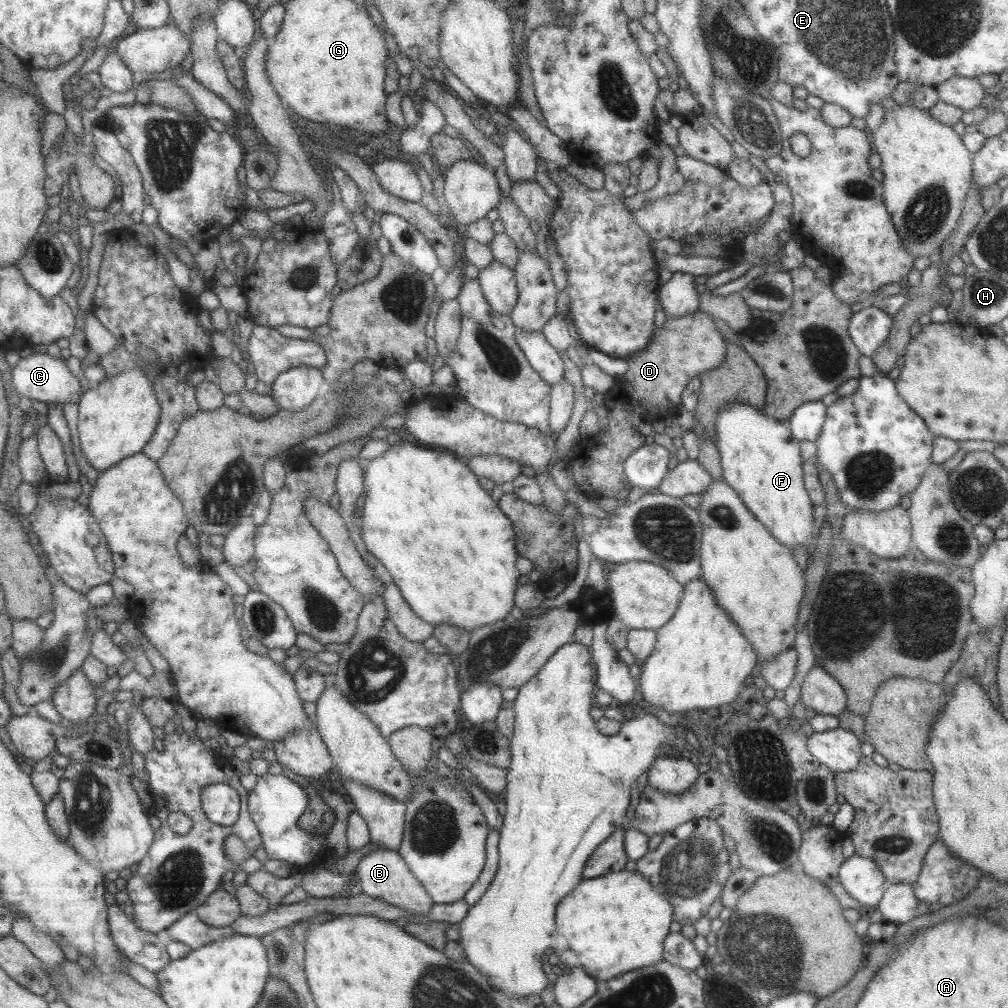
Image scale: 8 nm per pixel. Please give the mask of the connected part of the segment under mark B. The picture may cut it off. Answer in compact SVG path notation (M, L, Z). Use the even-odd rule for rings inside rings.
M383 848L370 852L359 861L355 872L358 876L360 892L367 896L377 898L397 908L405 908L409 913L427 913L433 906L426 889L411 874L405 862L399 857L396 851Z

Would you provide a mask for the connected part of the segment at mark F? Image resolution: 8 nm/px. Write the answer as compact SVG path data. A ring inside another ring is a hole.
M731 400L727 406L724 406L722 410L718 412L717 418L715 419L715 446L720 454L720 463L723 473L723 481L725 481L743 501L743 504L749 509L749 512L773 535L773 538L780 542L783 546L786 546L789 550L793 550L796 546L802 544L806 549L811 549L809 541L812 539L812 534L814 531L812 504L810 503L810 498L806 493L804 487L804 480L802 475L802 462L801 457L799 457L799 442L791 436L790 429L786 422L775 420L759 411L755 408L751 408L747 402L742 400Z

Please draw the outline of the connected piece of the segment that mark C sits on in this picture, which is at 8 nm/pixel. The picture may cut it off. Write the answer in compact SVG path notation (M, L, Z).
M31 353L25 358L20 358L17 364L10 370L11 384L14 390L21 396L26 396L28 399L38 400L44 403L60 403L75 402L81 398L85 390L82 390L83 385L79 383L78 376L72 376L71 372L66 367L66 362L63 358L52 358L45 353Z

